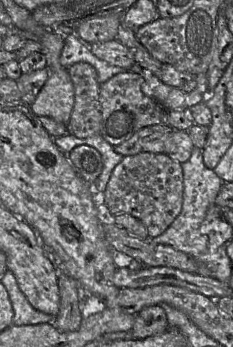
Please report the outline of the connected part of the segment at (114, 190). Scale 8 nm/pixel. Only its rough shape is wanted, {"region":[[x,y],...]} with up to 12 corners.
{"region":[[165,153],[123,157],[105,190],[149,238],[182,210],[182,165]]}

